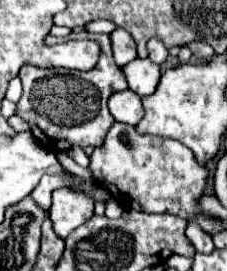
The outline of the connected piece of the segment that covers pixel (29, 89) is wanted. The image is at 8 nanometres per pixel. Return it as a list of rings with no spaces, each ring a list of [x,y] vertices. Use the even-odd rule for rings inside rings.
[[[74,30],[72,40],[100,42],[100,62],[92,70],[88,72],[64,70],[64,68],[44,70],[32,64],[24,64],[20,68],[20,80],[24,92],[16,104],[16,116],[26,120],[36,140],[52,152],[66,152],[72,146],[82,146],[82,148],[100,146],[104,134],[114,122],[106,102],[114,92],[128,88],[126,78],[120,72],[120,66],[116,66],[116,62],[112,60],[108,34],[90,34],[86,30]]]

